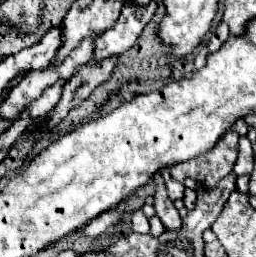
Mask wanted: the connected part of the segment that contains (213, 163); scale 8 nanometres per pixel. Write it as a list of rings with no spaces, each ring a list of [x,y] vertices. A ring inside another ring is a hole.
[[[234,129],[226,131],[214,149],[206,153],[206,157],[194,157],[194,161],[184,161],[182,165],[174,165],[170,169],[172,179],[184,183],[186,177],[192,177],[198,185],[214,187],[222,177],[232,171],[232,165],[238,157],[238,133]]]

